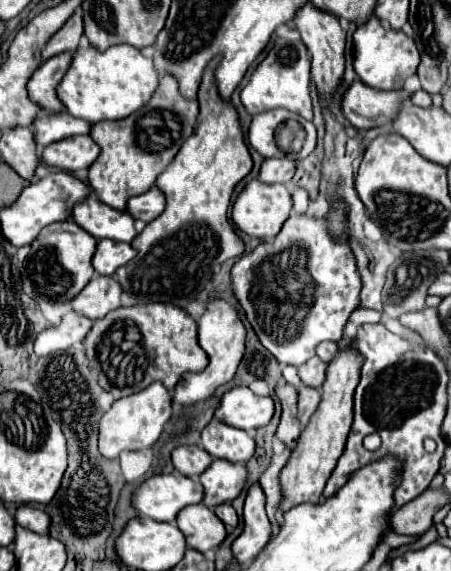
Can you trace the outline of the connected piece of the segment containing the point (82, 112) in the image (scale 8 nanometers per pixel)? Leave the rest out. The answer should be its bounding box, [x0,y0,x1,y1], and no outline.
[58,44,160,124]

